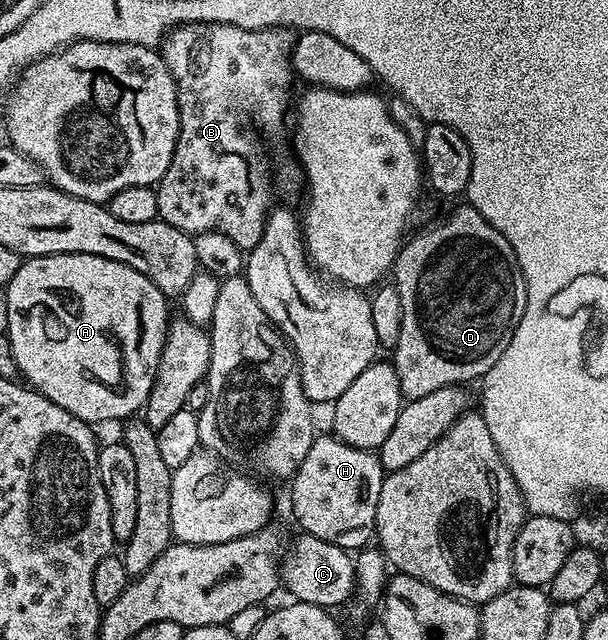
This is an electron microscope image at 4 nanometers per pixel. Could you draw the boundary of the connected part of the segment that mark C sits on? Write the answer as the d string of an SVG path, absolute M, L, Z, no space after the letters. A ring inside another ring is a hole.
M302 532L301 537L293 541L293 546L284 550L281 559L281 585L297 601L302 601L305 607L333 607L329 605L344 606L353 596L355 583L355 567L350 550L335 547L335 543L327 543L323 539L315 539L315 535Z

